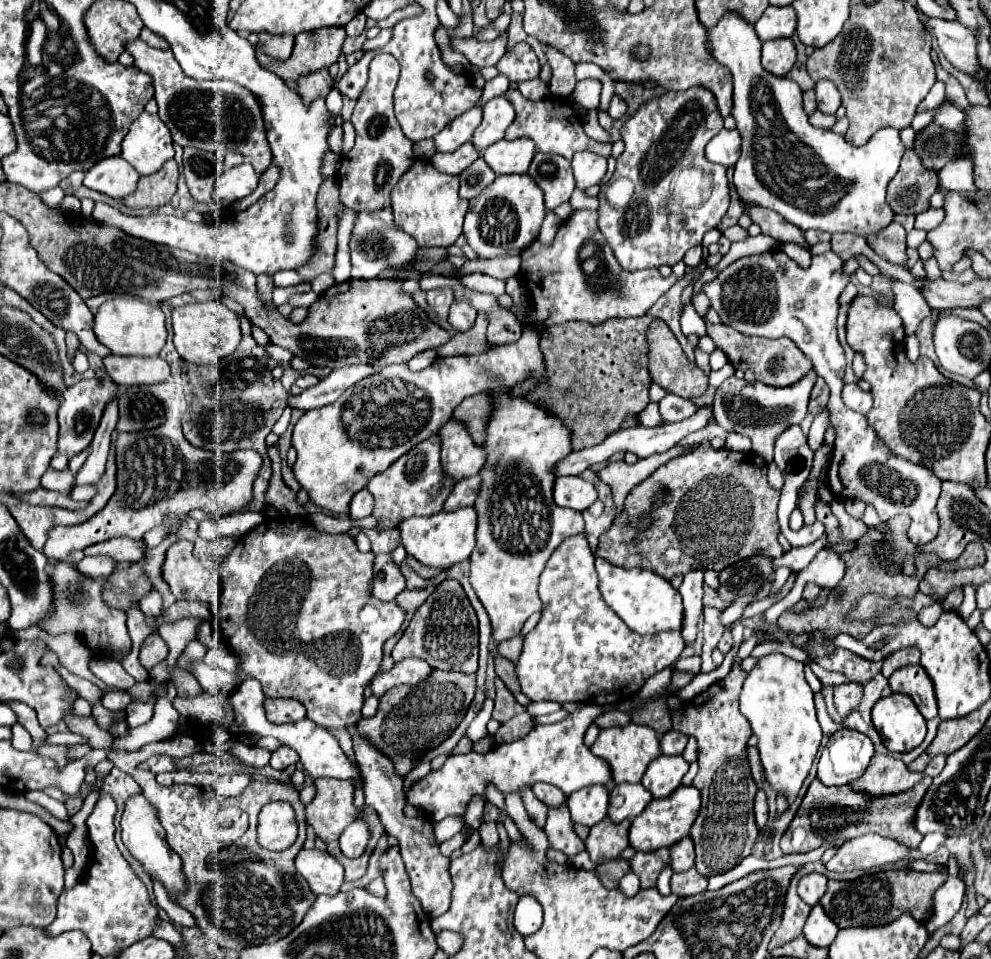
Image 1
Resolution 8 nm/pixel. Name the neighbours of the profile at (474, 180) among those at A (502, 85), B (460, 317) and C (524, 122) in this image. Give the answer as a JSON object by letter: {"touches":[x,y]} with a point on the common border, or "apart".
{"A":"apart","B":"apart","C":"apart"}

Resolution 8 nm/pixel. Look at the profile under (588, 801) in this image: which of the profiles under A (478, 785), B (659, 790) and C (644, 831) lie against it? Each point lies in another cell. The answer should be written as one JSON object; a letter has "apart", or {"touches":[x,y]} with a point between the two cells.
{"A":{"touches":[589,785]},"B":"apart","C":"apart"}

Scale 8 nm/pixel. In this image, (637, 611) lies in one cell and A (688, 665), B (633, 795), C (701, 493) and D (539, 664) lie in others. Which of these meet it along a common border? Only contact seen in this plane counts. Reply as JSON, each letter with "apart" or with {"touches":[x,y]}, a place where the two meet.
{"A":"apart","B":"apart","C":{"touches":[633,567]},"D":{"touches":[618,614]}}

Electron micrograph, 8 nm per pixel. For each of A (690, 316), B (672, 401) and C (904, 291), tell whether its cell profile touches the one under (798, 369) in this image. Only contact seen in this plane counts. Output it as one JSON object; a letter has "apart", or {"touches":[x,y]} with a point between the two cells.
{"A":{"touches":[705,326]},"B":"apart","C":"apart"}

